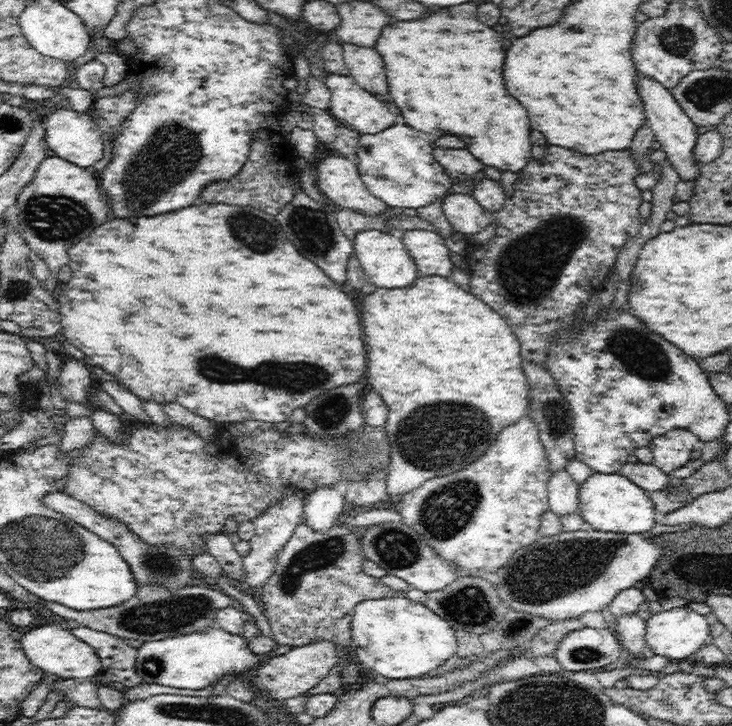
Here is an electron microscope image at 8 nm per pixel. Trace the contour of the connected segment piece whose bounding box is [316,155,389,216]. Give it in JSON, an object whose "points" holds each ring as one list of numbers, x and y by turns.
{"points":[[329,155,317,164,319,190,330,202,342,209,353,209,364,215,383,215,389,207,374,200,360,180,355,160,342,155]]}

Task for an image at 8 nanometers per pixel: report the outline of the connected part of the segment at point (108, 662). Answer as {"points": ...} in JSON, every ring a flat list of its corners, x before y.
{"points":[[79,626,69,631,92,647,99,656,100,680,122,688,135,687,143,683,134,666,138,649,129,646,124,638,88,626]]}

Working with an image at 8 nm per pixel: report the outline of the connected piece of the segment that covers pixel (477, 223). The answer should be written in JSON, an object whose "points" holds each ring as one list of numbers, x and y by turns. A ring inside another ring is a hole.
{"points":[[458,192,446,195,443,198,443,212,453,230,461,232,465,239,484,230,490,223,488,213,473,194]]}

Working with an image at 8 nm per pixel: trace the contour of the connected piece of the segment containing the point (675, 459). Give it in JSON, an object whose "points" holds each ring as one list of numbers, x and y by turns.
{"points":[[674,429,650,442,653,463,665,473,684,466,691,460,691,452,699,448,700,440,690,430]]}

